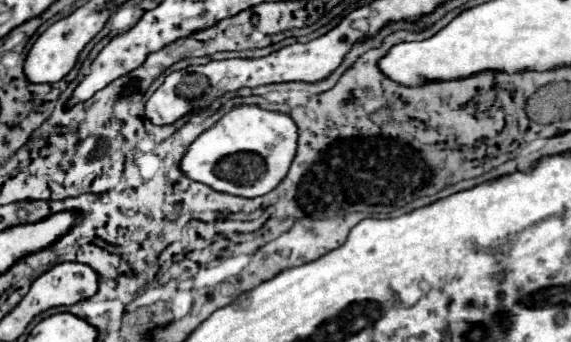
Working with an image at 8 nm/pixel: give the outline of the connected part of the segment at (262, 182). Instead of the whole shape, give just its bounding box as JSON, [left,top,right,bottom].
[181,104,297,198]

